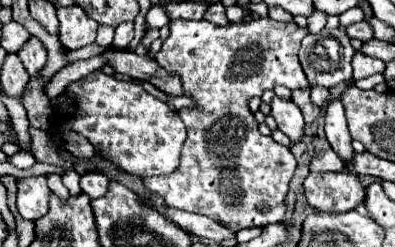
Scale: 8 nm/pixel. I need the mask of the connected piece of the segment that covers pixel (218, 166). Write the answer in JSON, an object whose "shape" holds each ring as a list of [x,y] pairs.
{"shape":[[[269,17],[265,19],[257,19],[257,21],[249,21],[249,23],[229,23],[225,27],[217,27],[205,19],[201,21],[175,21],[171,19],[169,23],[169,29],[171,29],[171,35],[169,39],[165,39],[161,51],[157,53],[155,61],[169,73],[177,73],[183,81],[183,89],[187,93],[187,97],[193,97],[197,101],[197,109],[181,109],[179,111],[179,117],[183,117],[183,123],[187,125],[187,141],[183,145],[183,153],[181,153],[181,165],[177,171],[169,173],[169,175],[161,175],[161,177],[149,177],[145,179],[145,187],[157,195],[161,195],[165,199],[165,203],[169,207],[175,207],[175,209],[183,209],[183,211],[191,211],[191,213],[199,213],[199,215],[205,215],[205,217],[211,217],[213,221],[219,221],[221,225],[225,225],[227,229],[231,231],[241,231],[241,229],[249,229],[249,227],[265,227],[265,225],[271,225],[271,223],[283,223],[285,221],[285,213],[287,213],[287,205],[285,205],[285,197],[287,197],[287,191],[289,191],[289,181],[293,177],[293,171],[297,167],[297,161],[293,157],[293,153],[289,151],[289,147],[283,147],[279,143],[275,143],[271,137],[265,137],[259,133],[257,129],[257,121],[253,117],[253,113],[249,111],[247,103],[251,97],[261,97],[263,91],[267,89],[273,89],[275,85],[285,85],[289,89],[303,89],[307,83],[307,77],[299,65],[299,59],[297,59],[297,53],[299,53],[299,47],[301,47],[301,41],[305,35],[309,35],[309,29],[307,27],[299,27],[295,21],[289,21],[289,23],[281,23],[281,21],[273,21]]]}

